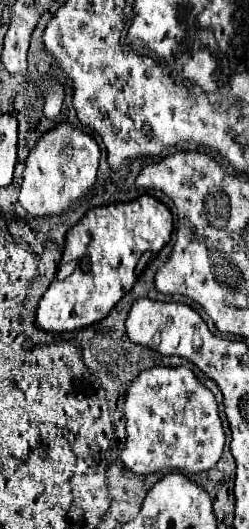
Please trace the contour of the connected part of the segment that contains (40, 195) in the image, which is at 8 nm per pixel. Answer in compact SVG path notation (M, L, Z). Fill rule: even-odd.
M61 123L45 131L31 147L25 159L19 201L31 215L41 217L59 215L63 209L67 209L73 201L77 201L91 189L91 185L95 183L97 165L99 165L99 145L95 143L95 139L69 123Z

